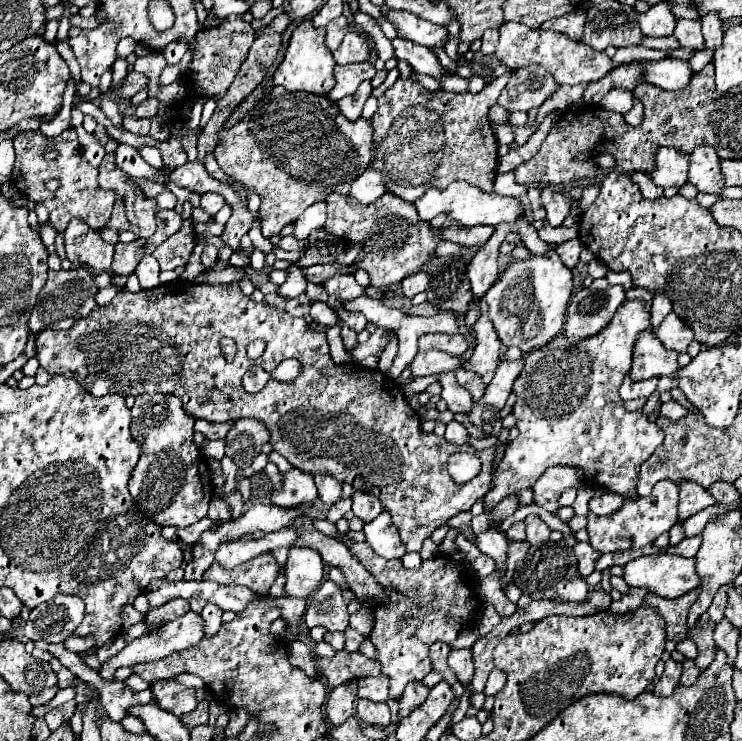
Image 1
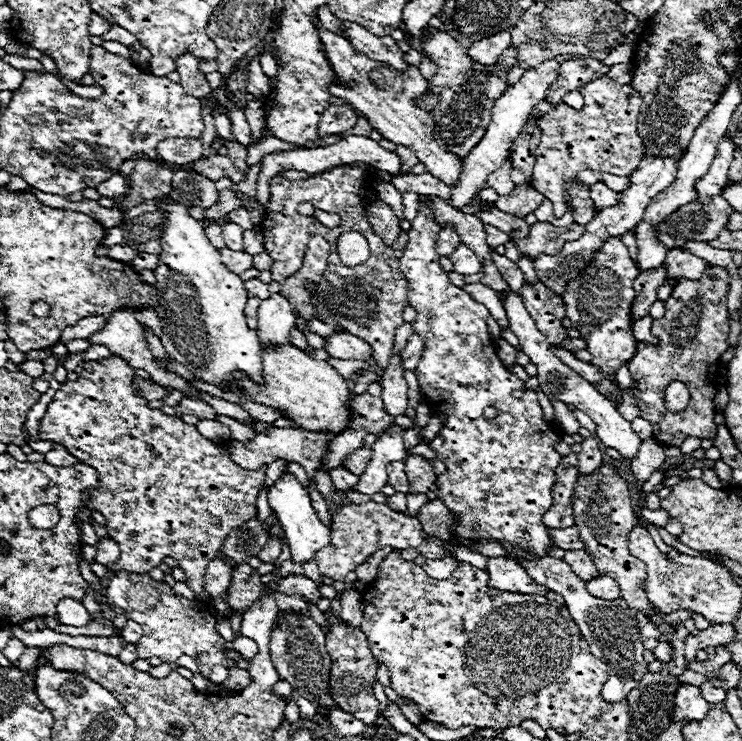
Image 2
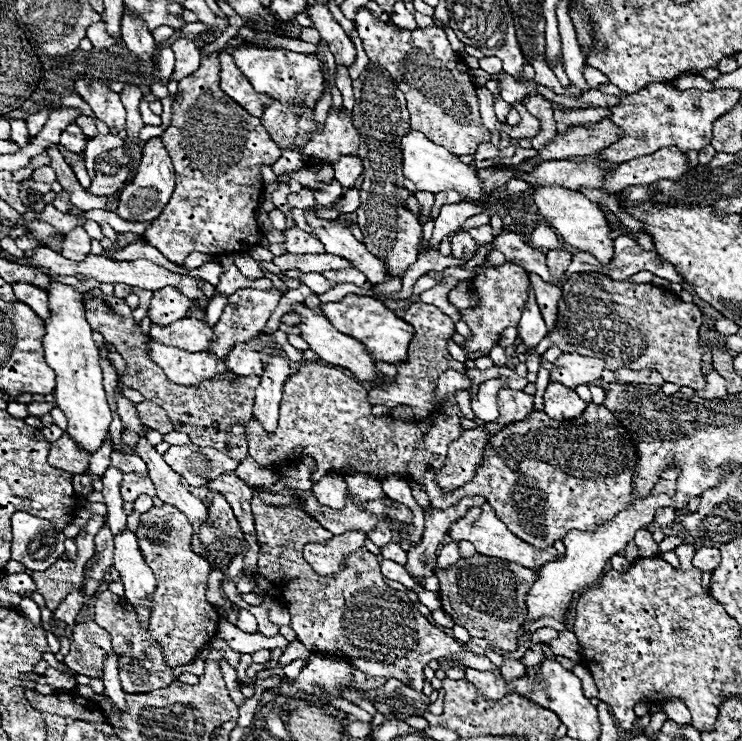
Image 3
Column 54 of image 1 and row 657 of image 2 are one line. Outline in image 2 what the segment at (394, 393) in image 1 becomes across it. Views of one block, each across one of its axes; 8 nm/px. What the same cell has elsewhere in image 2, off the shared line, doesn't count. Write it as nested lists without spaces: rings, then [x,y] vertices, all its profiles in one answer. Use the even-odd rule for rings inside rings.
[[[330,608],[326,612],[322,612],[328,630],[326,630],[326,648],[330,652],[332,658],[332,670],[330,670],[330,694],[334,698],[334,702],[338,704],[340,710],[350,712],[354,718],[362,720],[364,724],[374,724],[376,718],[380,716],[378,712],[378,700],[374,698],[374,682],[376,682],[376,670],[378,670],[378,662],[372,656],[370,648],[368,648],[368,638],[360,628],[352,628],[346,626],[340,616],[336,616],[336,612]]]

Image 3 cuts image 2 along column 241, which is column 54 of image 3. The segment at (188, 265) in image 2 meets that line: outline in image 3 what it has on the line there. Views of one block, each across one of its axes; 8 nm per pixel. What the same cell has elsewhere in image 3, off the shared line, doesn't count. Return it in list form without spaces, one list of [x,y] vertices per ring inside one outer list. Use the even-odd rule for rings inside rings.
[[[52,280],[48,286],[48,306],[50,318],[44,320],[46,334],[42,338],[46,350],[46,362],[56,372],[56,406],[68,418],[68,434],[88,452],[96,452],[108,432],[112,422],[112,410],[106,402],[106,392],[102,386],[102,368],[98,346],[92,338],[92,328],[84,316],[84,296],[68,284]]]

